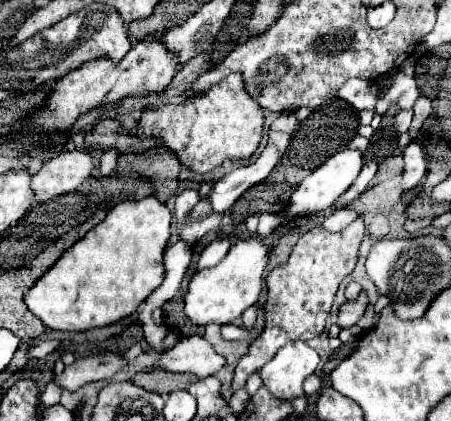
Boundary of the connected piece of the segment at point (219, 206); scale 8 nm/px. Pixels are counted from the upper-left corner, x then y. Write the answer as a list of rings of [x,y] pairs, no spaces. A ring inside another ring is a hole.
[[[267,145],[263,153],[251,163],[233,169],[225,177],[213,183],[213,189],[209,193],[209,203],[212,210],[217,213],[224,213],[229,210],[240,197],[255,183],[261,183],[269,177],[273,167],[279,161],[279,153],[273,145]]]

